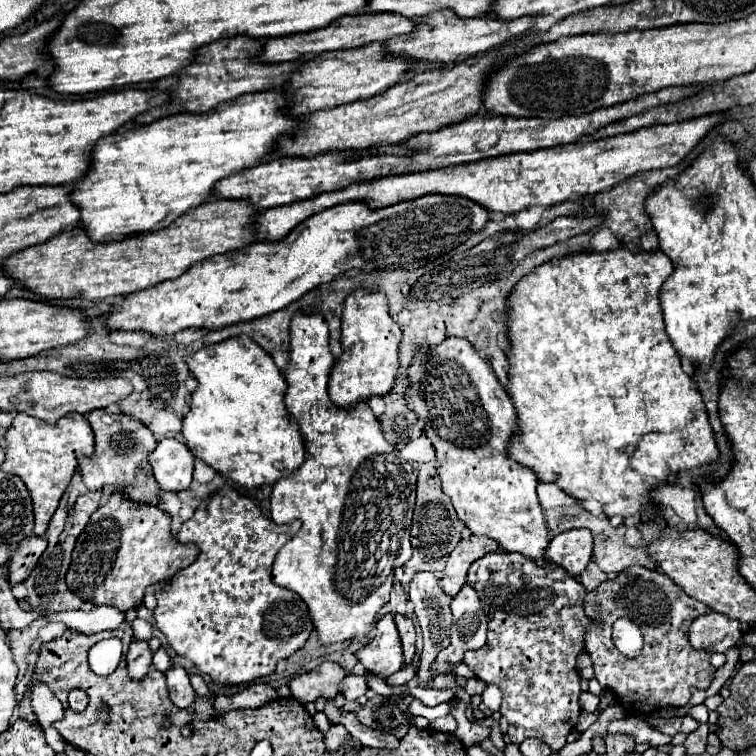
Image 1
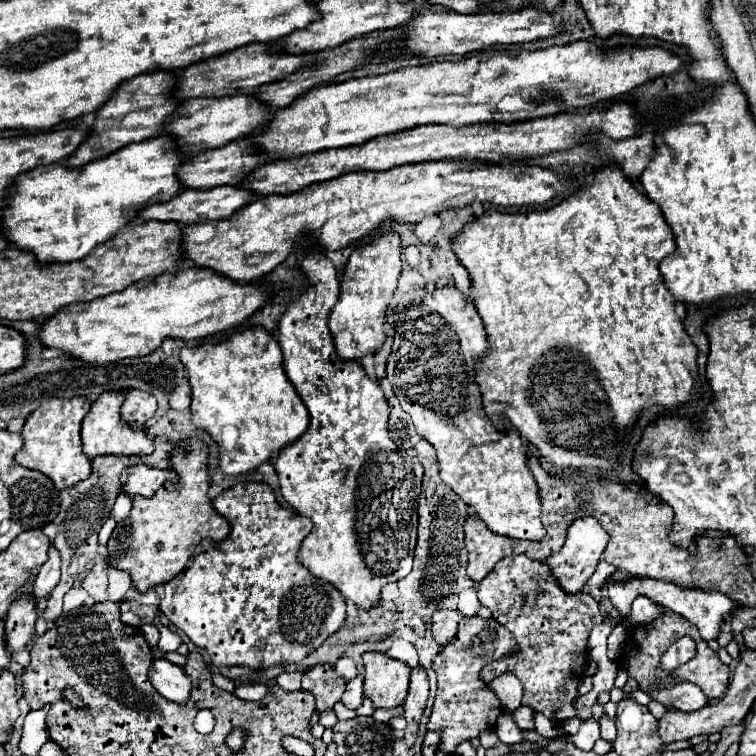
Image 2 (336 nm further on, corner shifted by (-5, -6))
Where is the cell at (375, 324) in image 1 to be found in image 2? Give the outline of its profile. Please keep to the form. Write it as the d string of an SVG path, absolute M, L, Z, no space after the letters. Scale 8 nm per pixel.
M395 230L381 232L371 244L359 246L351 252L345 268L343 268L343 282L341 282L341 296L329 314L329 328L335 338L335 348L341 360L361 360L365 354L373 354L385 342L385 310L393 298L397 288L397 280L401 274L401 238Z

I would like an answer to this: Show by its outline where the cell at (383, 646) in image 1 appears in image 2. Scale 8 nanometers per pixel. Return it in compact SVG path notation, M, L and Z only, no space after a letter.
M379 652L363 654L363 664L365 664L363 696L369 698L375 708L401 706L407 696L411 668Z

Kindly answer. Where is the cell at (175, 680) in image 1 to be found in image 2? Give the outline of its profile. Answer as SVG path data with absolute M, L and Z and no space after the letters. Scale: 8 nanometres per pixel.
M159 658L149 668L149 682L153 688L171 702L185 704L191 692L191 680L183 672L183 668Z

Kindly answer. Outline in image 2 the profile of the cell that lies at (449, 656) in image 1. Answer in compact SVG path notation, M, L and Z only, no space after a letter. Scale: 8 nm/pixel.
M473 616L473 618L463 618L459 622L459 630L457 630L455 638L433 660L433 670L437 672L437 696L435 696L435 704L433 704L433 712L431 712L427 728L437 732L443 738L441 752L451 754L451 752L455 752L455 748L461 742L477 738L481 730L493 730L495 728L495 722L497 722L499 714L503 712L503 706L501 706L497 694L493 694L489 684L483 682L479 678L479 674L481 674L483 666L487 666L489 662L501 660L503 656L513 656L517 652L519 652L519 644L515 642L513 634L507 628L503 628L497 620L493 620L493 618L483 620L479 616Z

